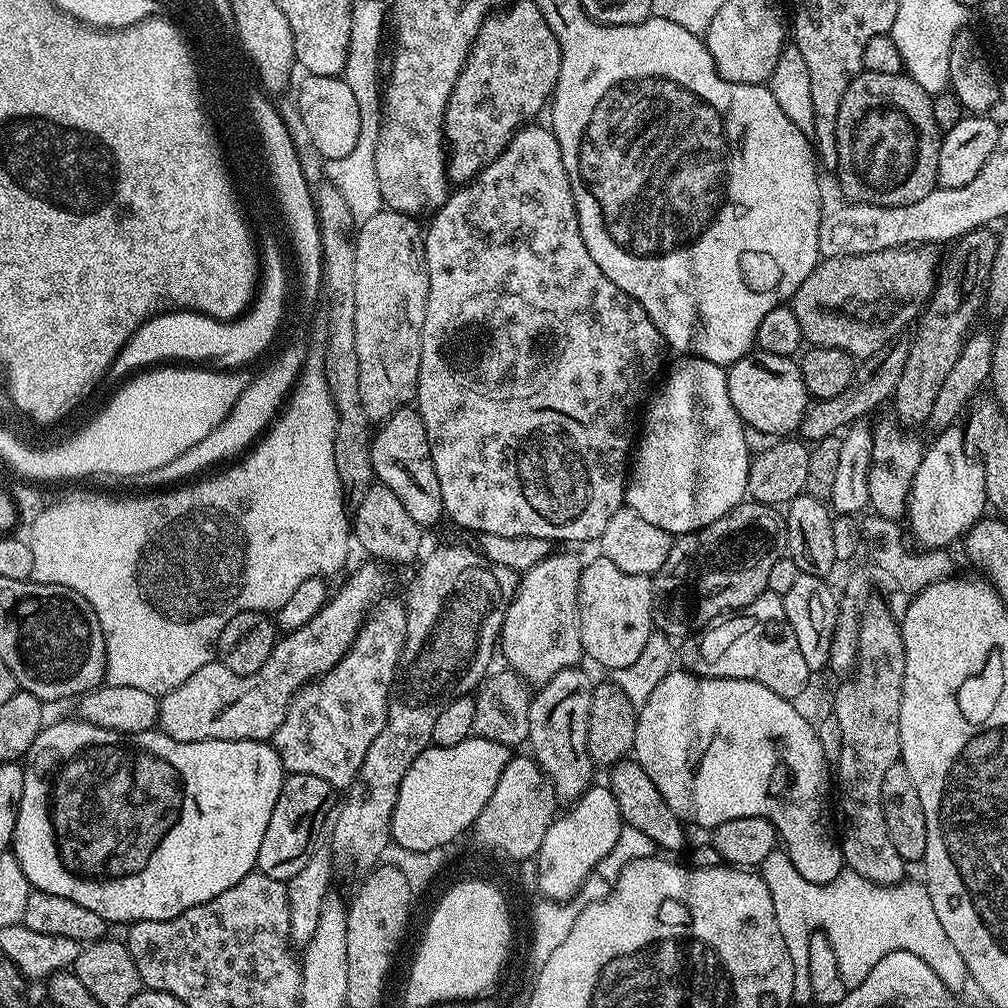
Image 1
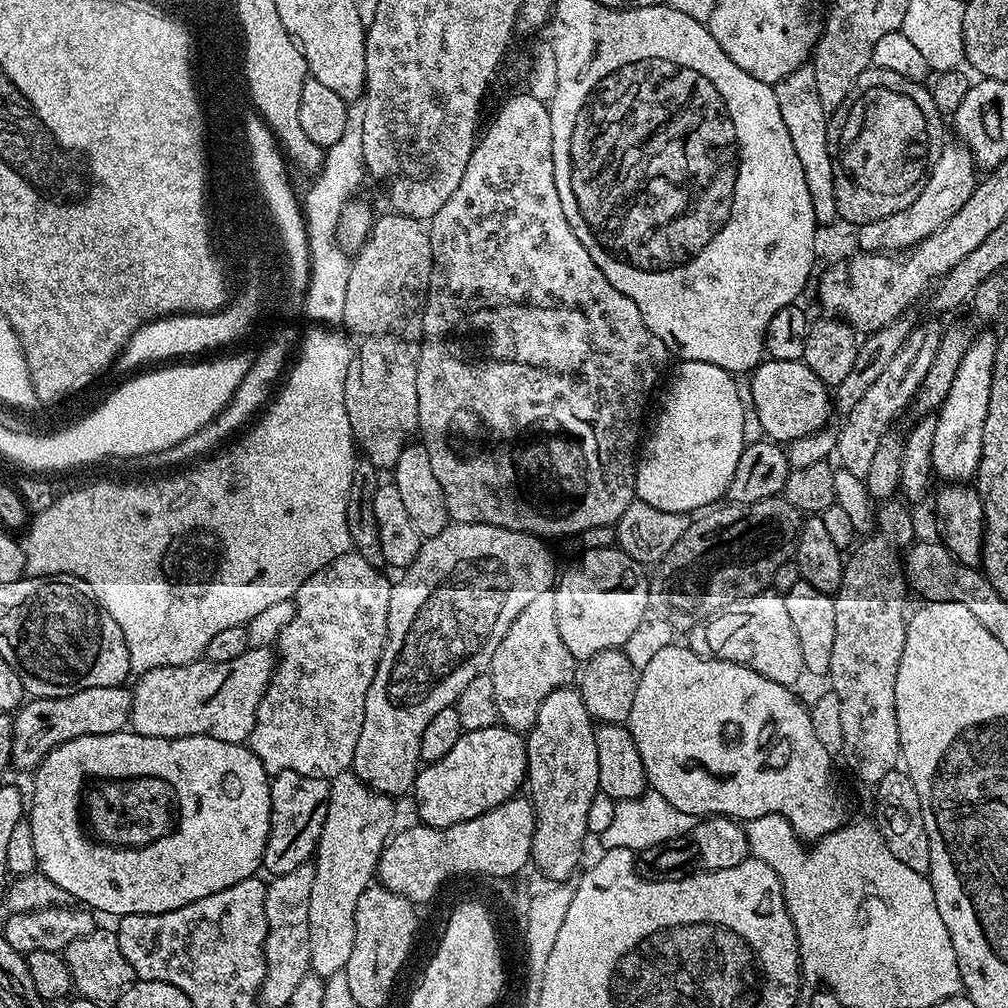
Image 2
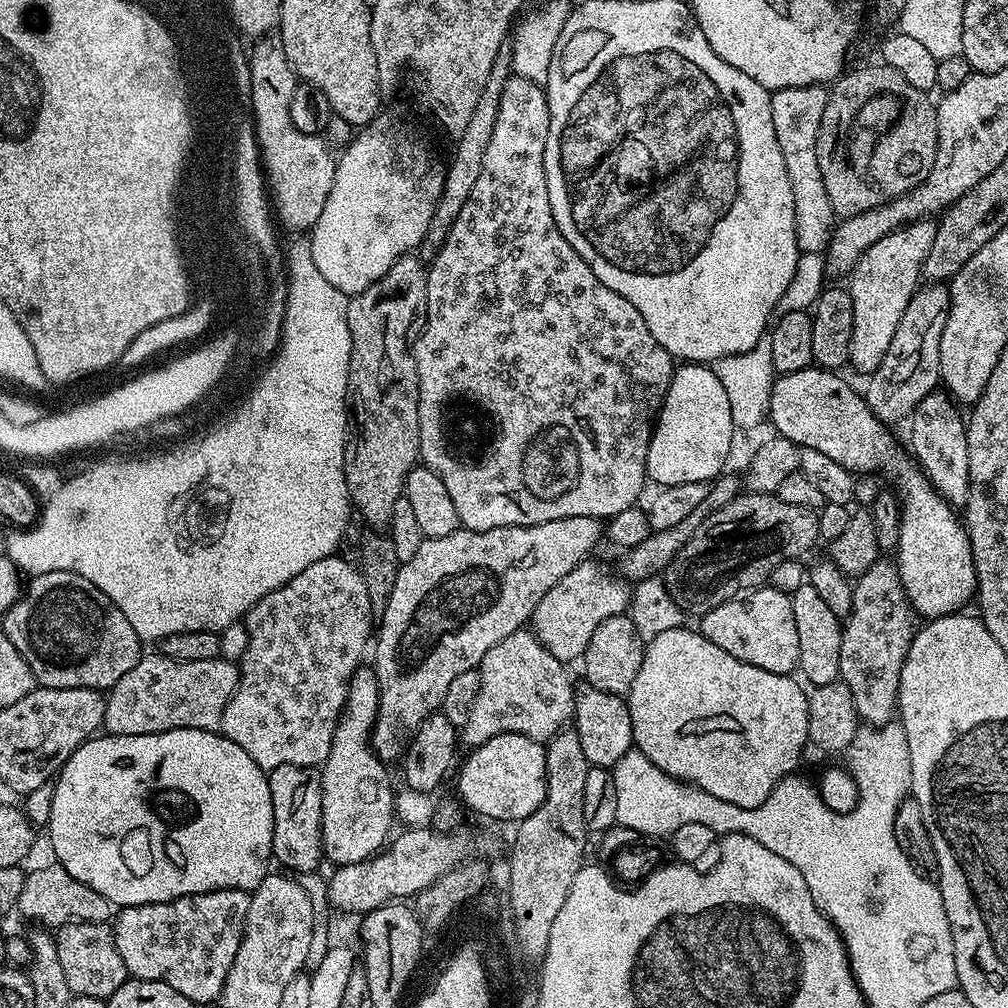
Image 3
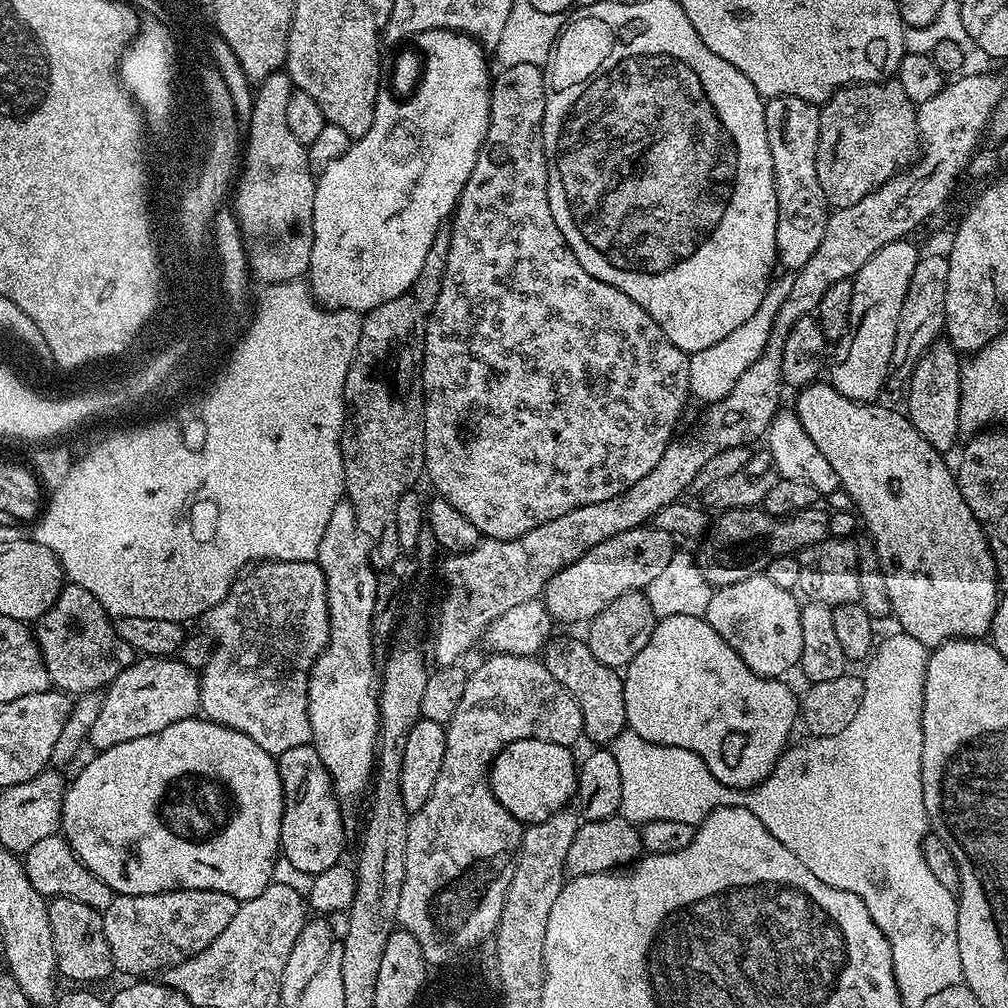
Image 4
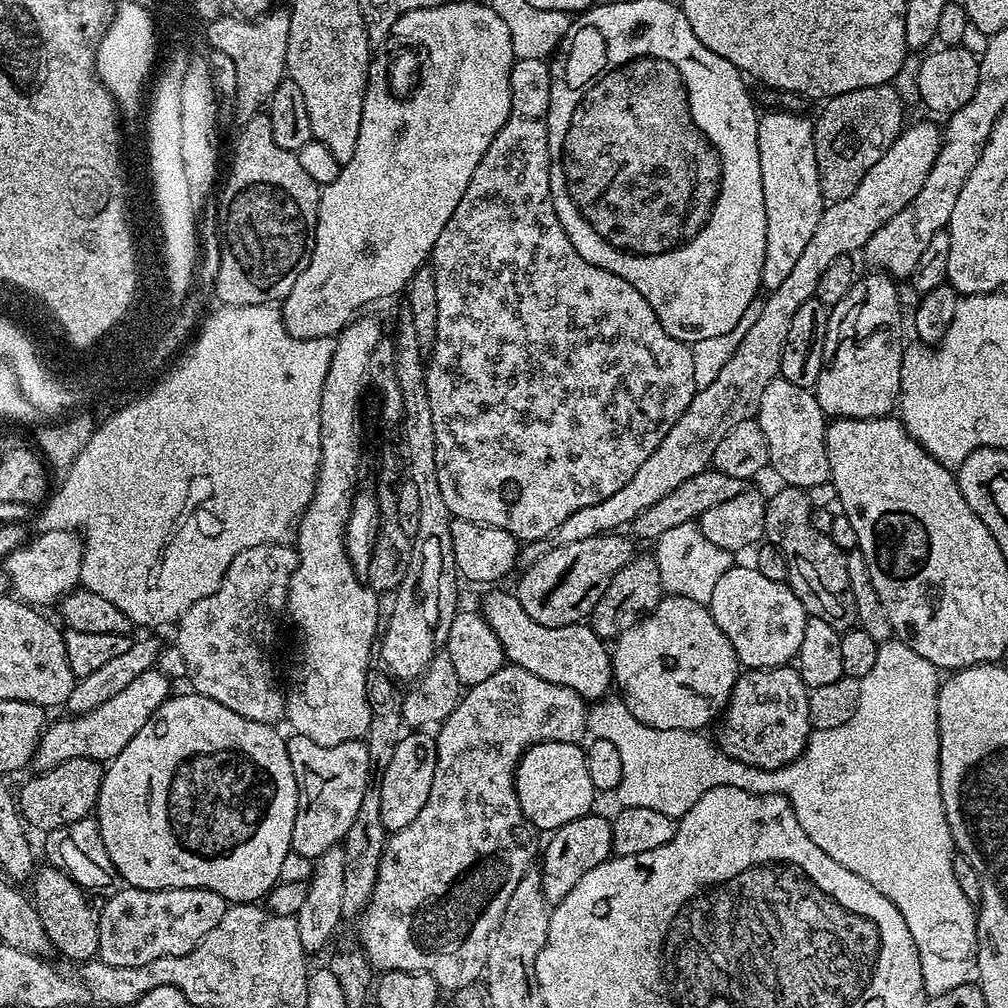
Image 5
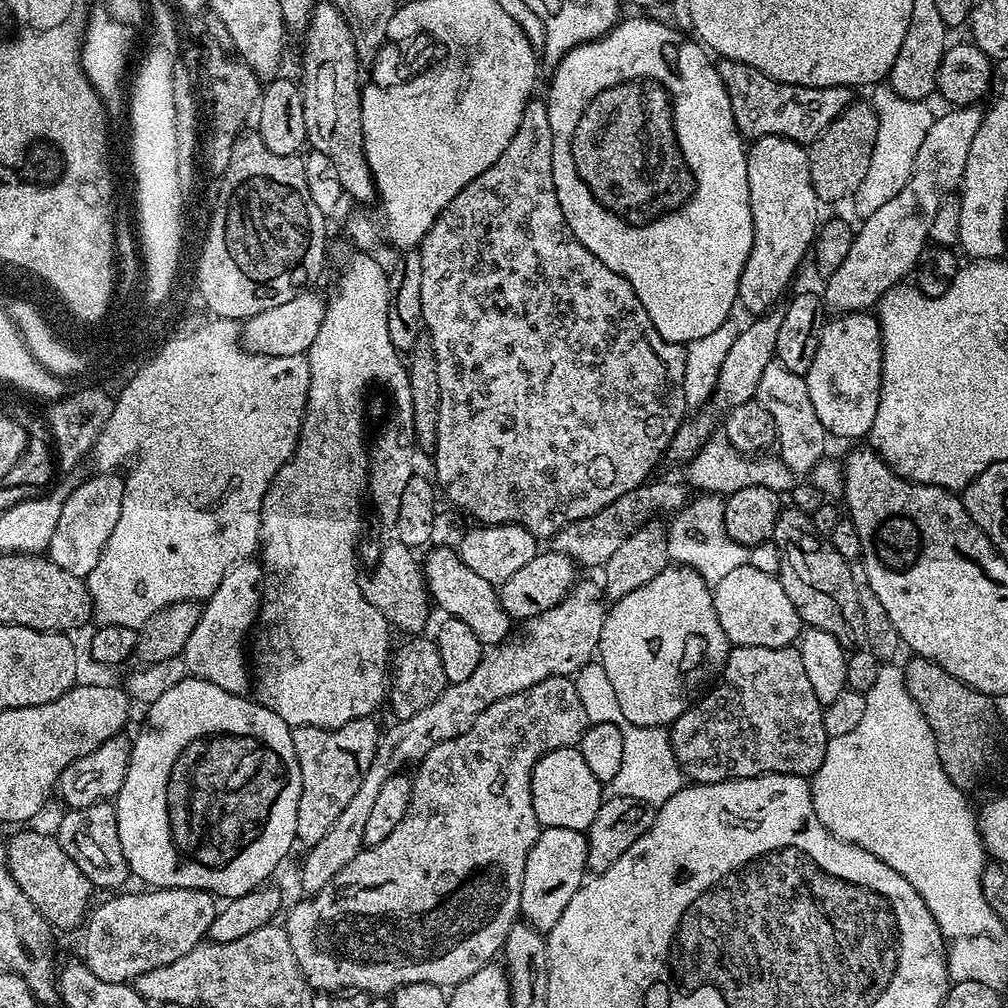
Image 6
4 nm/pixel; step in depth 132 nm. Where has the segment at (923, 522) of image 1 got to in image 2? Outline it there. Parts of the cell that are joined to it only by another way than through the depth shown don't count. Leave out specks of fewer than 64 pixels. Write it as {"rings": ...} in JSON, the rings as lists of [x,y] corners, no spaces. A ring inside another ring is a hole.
{"rings":[[[994,331],[984,332],[981,336],[973,335],[968,342],[968,348],[965,350],[962,362],[958,362],[958,374],[954,374],[954,384],[950,386],[950,392],[946,394],[946,400],[942,402],[938,413],[938,419],[936,421],[936,429],[934,430],[934,446],[932,447],[932,466],[935,473],[943,477],[942,480],[946,482],[968,482],[975,477],[978,470],[978,462],[982,458],[982,426],[986,422],[986,410],[990,406],[990,382],[992,381],[992,375],[994,374],[994,358],[996,357],[996,342],[998,336]]]}

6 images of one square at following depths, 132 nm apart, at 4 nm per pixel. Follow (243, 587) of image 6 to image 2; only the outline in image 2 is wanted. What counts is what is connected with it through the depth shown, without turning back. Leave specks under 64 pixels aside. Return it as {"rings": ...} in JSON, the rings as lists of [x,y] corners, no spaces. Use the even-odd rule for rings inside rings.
{"rings":[[[353,550],[306,578],[296,591],[290,626],[282,630],[274,645],[278,657],[276,670],[258,706],[254,730],[246,741],[269,777],[280,772],[297,772],[328,780],[351,769],[354,746],[358,746],[358,734],[362,734],[366,690],[374,682],[378,634],[387,632],[391,590],[391,581],[380,573],[377,565],[366,562]]]}

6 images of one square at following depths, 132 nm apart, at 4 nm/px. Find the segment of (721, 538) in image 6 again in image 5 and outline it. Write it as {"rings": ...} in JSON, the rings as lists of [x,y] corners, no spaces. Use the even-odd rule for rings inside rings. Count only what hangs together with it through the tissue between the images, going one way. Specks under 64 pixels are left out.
{"rings":[[[696,522],[666,530],[666,534],[656,539],[654,548],[658,574],[662,578],[665,593],[690,598],[705,606],[710,602],[710,594],[714,594],[718,578],[722,578],[722,574],[734,566],[733,553],[722,550],[722,546],[714,546],[714,542],[702,534],[699,523]]]}

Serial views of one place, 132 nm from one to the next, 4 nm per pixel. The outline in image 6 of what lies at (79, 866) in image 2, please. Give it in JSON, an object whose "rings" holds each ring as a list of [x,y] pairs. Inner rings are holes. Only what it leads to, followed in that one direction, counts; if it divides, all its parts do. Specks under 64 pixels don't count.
{"rings":[[[187,675],[178,686],[166,690],[158,702],[147,705],[148,717],[144,720],[144,729],[132,740],[130,766],[126,778],[120,787],[120,793],[114,797],[116,817],[118,818],[118,842],[122,844],[122,854],[128,863],[128,871],[141,880],[141,885],[157,888],[197,888],[211,892],[217,898],[231,898],[253,892],[261,887],[264,880],[288,856],[292,844],[297,843],[296,823],[298,822],[298,798],[302,790],[302,778],[298,758],[294,754],[292,729],[274,710],[270,710],[259,700],[247,695],[230,694],[214,682],[199,680],[197,676]]]}

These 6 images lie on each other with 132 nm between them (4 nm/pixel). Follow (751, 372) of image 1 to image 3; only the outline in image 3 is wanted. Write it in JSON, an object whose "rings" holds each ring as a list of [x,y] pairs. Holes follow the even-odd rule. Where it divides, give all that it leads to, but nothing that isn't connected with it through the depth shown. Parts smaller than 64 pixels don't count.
{"rings":[[[809,366],[797,372],[785,372],[777,375],[772,385],[772,397],[768,403],[770,424],[776,427],[779,435],[790,442],[799,444],[801,448],[813,448],[826,458],[834,458],[838,466],[842,466],[853,474],[876,474],[879,468],[888,467],[890,475],[896,479],[900,487],[900,533],[894,549],[894,563],[902,578],[902,586],[908,595],[908,603],[917,617],[935,618],[950,616],[961,611],[960,608],[968,599],[976,596],[976,571],[968,530],[957,509],[944,501],[936,493],[928,477],[907,455],[900,453],[896,440],[892,437],[893,429],[879,420],[870,410],[867,399],[860,396],[846,381],[832,370],[819,366]]]}

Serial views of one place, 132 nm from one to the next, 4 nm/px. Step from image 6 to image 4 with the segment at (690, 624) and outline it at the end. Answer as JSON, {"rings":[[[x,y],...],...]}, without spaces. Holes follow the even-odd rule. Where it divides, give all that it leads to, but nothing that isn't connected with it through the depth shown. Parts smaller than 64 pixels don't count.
{"rings":[[[674,614],[657,619],[650,642],[638,650],[628,667],[623,669],[624,701],[626,702],[627,731],[662,746],[690,750],[706,762],[710,774],[727,788],[747,790],[764,783],[774,770],[784,749],[793,739],[792,727],[798,724],[801,701],[780,678],[754,674],[742,658],[710,626],[703,616]]]}

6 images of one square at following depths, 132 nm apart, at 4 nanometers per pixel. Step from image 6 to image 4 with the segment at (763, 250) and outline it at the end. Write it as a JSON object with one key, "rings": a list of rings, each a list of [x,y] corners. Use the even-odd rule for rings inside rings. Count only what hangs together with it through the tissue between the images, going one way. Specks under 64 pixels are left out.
{"rings":[[[773,96],[765,103],[764,117],[770,158],[774,158],[774,182],[778,194],[776,258],[781,269],[798,270],[806,266],[814,250],[818,250],[818,242],[822,242],[830,215],[822,186],[818,186],[816,169],[820,108],[802,98]]]}

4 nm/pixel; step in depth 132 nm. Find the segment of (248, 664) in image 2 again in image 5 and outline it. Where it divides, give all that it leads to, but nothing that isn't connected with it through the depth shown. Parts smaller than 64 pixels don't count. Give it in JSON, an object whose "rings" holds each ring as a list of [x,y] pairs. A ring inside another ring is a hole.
{"rings":[[[153,667],[144,674],[138,674],[138,678],[130,683],[126,689],[114,698],[107,699],[96,709],[90,710],[84,715],[65,715],[65,720],[56,720],[45,727],[43,734],[40,735],[40,741],[36,747],[36,752],[32,756],[31,767],[36,770],[47,770],[66,762],[70,758],[90,758],[101,762],[111,762],[111,760],[120,753],[150,722],[154,710],[162,706],[170,695],[170,681],[168,677],[163,676],[159,667]]]}

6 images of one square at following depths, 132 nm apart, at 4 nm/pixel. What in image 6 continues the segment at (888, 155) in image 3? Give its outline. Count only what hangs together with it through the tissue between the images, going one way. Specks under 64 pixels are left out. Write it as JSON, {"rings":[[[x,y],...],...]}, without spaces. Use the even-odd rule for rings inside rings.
{"rings":[[[853,102],[808,148],[810,182],[816,191],[817,201],[844,200],[855,197],[866,170],[870,170],[870,154],[874,154],[874,138],[878,138],[878,118],[871,103]]]}

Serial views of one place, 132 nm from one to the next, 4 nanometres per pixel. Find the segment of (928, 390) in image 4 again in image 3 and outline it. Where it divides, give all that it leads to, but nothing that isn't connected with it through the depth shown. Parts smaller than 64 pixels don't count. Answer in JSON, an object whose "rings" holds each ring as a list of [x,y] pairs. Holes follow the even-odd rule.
{"rings":[[[935,390],[926,394],[912,411],[912,452],[915,463],[928,477],[934,490],[946,503],[963,506],[970,494],[970,454],[968,453],[968,434],[962,412],[947,391]]]}

